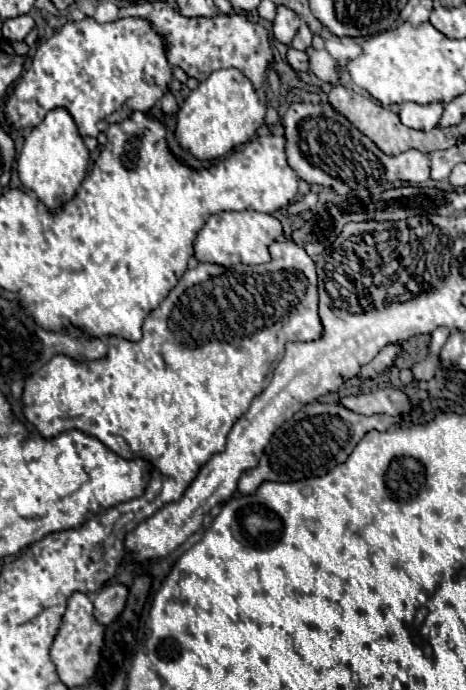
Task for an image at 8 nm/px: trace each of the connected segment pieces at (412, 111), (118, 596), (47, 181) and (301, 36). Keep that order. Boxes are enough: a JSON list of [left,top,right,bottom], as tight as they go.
[[399,103,443,131],[93,583,127,625],[17,109,89,213],[291,23,313,51]]

